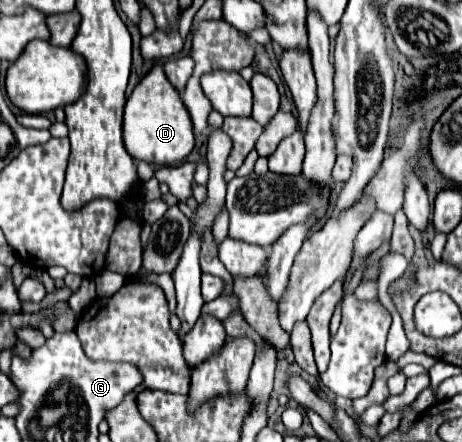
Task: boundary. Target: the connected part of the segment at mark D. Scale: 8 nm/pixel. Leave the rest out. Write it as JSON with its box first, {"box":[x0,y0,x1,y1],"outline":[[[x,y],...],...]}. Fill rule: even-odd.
{"box":[123,64,193,166],"outline":[[[157,64],[137,84],[125,104],[123,120],[123,144],[135,160],[143,160],[153,166],[181,164],[193,150],[193,124],[187,108],[181,102],[179,92],[167,84],[163,68]]]}

